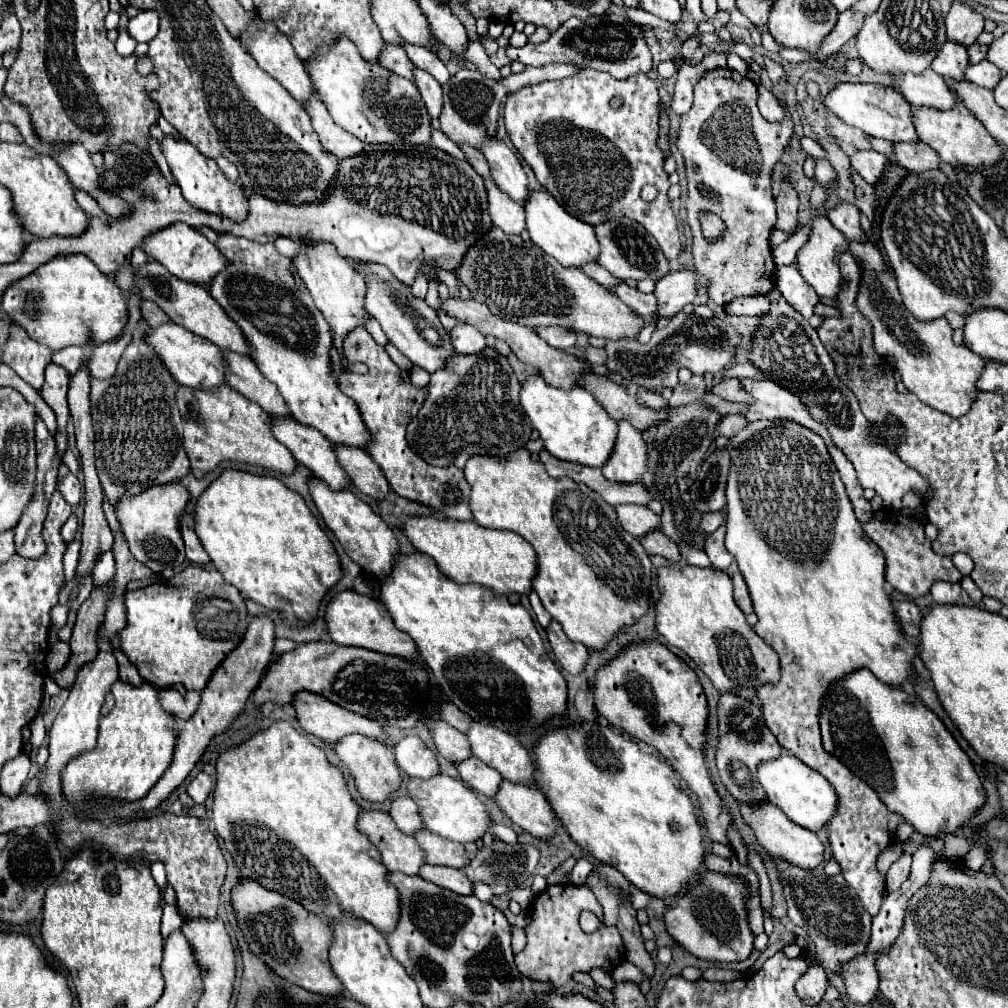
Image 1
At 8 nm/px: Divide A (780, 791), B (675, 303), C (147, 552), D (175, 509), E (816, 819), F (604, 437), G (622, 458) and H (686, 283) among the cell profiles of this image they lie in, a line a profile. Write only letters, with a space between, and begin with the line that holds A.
A E
B H
C D
F
G

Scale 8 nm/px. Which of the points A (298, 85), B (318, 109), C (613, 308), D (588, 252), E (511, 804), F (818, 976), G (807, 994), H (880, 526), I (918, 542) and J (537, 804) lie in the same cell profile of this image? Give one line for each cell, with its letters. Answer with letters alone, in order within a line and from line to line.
A
B
C
D
E J
F G
H I

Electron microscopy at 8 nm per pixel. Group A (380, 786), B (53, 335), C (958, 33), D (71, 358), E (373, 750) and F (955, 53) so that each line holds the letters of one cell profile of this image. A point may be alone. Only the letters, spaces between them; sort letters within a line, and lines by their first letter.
A E
B
C
D
F

